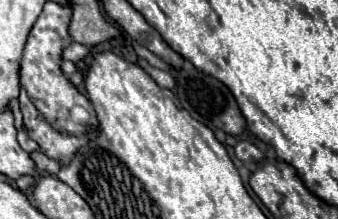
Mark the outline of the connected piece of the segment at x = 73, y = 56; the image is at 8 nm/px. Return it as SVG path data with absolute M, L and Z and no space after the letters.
M72 43L70 47L64 49L64 59L72 61L72 63L78 63L78 61L86 59L90 53L92 53L92 47L88 47L88 45L80 45L80 43Z

